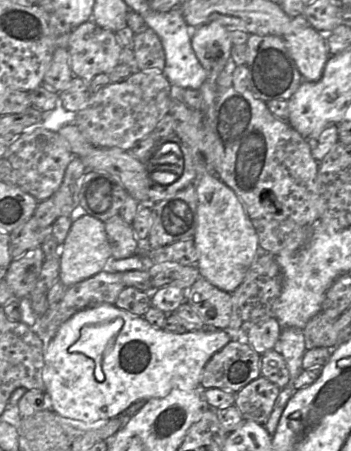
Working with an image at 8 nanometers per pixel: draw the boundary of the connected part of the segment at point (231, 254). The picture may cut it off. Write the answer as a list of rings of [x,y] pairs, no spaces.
[[[215,174],[203,175],[197,179],[195,186],[198,199],[194,233],[198,253],[196,266],[201,278],[231,294],[243,282],[258,253],[258,236],[240,199]]]

